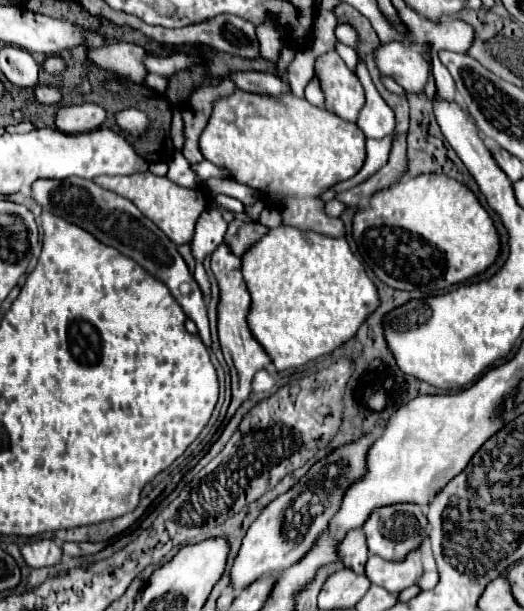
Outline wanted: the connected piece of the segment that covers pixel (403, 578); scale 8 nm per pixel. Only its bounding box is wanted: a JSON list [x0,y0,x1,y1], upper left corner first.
[366,537,430,593]

